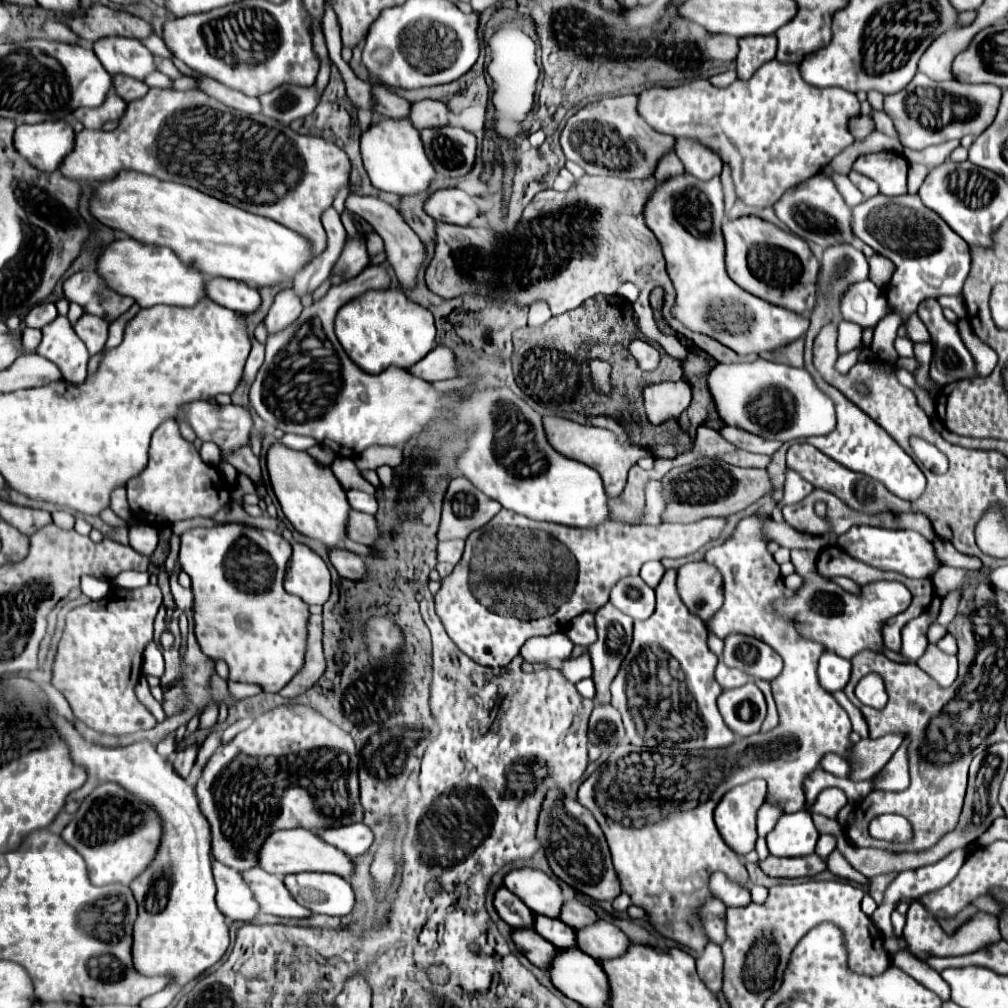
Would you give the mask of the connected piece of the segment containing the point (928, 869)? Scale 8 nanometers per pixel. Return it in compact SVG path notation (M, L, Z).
M958 848L958 850L954 850L954 852L950 852L948 856L944 856L942 860L938 860L936 864L928 864L928 866L922 866L922 868L916 868L916 870L906 870L906 872L900 872L892 882L890 882L890 886L886 888L886 892L884 892L884 900L882 900L882 904L876 908L876 912L870 916L872 918L872 922L882 930L882 934L884 936L892 936L892 924L890 924L890 914L896 910L896 906L898 906L898 902L902 900L902 898L908 898L908 900L918 900L920 896L924 896L924 894L928 894L928 892L934 892L934 890L938 890L938 888L942 888L942 886L946 886L956 874L958 874L958 870L960 870L960 866L964 864L964 858L966 858L966 848Z

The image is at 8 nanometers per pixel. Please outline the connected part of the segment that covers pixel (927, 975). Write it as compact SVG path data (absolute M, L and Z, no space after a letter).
M896 952L892 956L892 964L896 964L898 968L902 968L908 976L912 976L920 984L924 984L928 990L936 992L944 1002L950 1000L950 988L942 980L942 976L936 970L932 970L928 964L924 964L922 960L914 958L910 952Z

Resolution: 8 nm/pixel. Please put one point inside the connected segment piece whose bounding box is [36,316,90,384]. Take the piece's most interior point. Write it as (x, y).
(60, 344)

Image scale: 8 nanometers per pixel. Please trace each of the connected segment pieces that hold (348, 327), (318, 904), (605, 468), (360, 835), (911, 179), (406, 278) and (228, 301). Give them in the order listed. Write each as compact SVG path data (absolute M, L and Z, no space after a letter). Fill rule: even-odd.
M400 288L366 292L344 304L336 314L334 328L350 360L368 374L380 374L388 366L410 368L434 348L436 338L432 314L410 302Z
M290 874L284 882L292 892L294 900L316 914L346 916L354 910L354 890L348 880L336 874Z
M544 416L544 428L548 434L548 442L566 458L584 462L586 466L594 468L602 480L604 480L604 488L606 494L610 498L616 498L622 494L624 486L626 486L626 474L628 470L638 464L640 458L650 456L648 450L644 448L636 448L636 446L624 446L618 442L618 436L612 430L606 428L596 428L596 426L588 426L588 424L578 424L566 418L558 418L558 416Z
M350 824L342 828L330 828L330 830L316 830L316 834L326 840L328 844L340 848L348 856L362 856L368 852L368 848L374 842L374 834L366 824Z
M910 163L907 177L907 188L909 194L917 194L920 186L925 180L928 172L921 164Z
M350 194L346 200L346 208L350 208L356 216L364 218L374 228L374 232L384 240L384 250L388 254L388 262L394 268L400 286L404 290L416 288L418 272L426 260L426 248L424 248L424 242L420 240L420 236L416 236L416 232L412 232L412 228L408 228L404 216L400 216L400 212L394 206L390 206L388 202L384 202L380 198L372 198L372 196Z
M212 278L206 286L208 298L216 304L230 308L240 314L252 314L260 308L262 298L256 288L250 288L244 282L238 280L226 280L226 278Z

